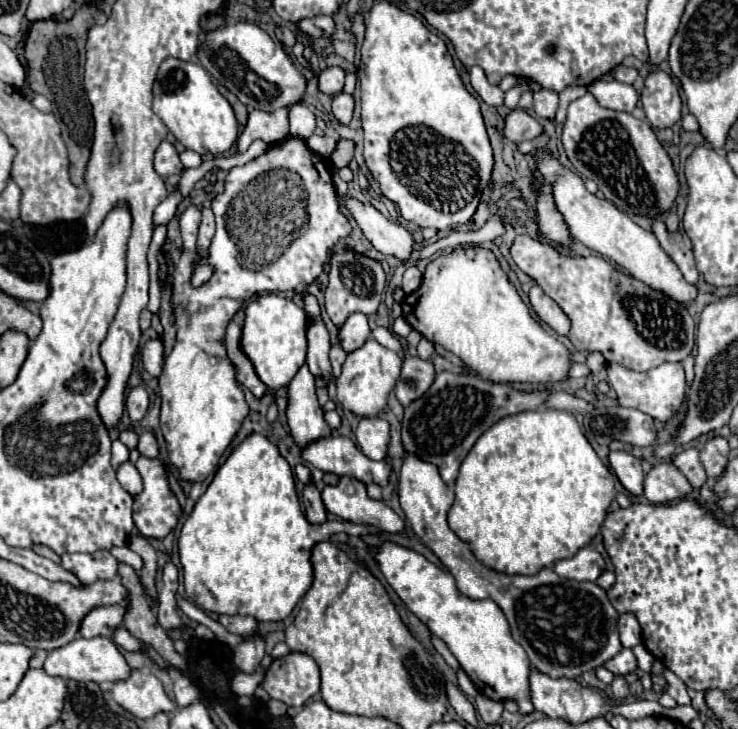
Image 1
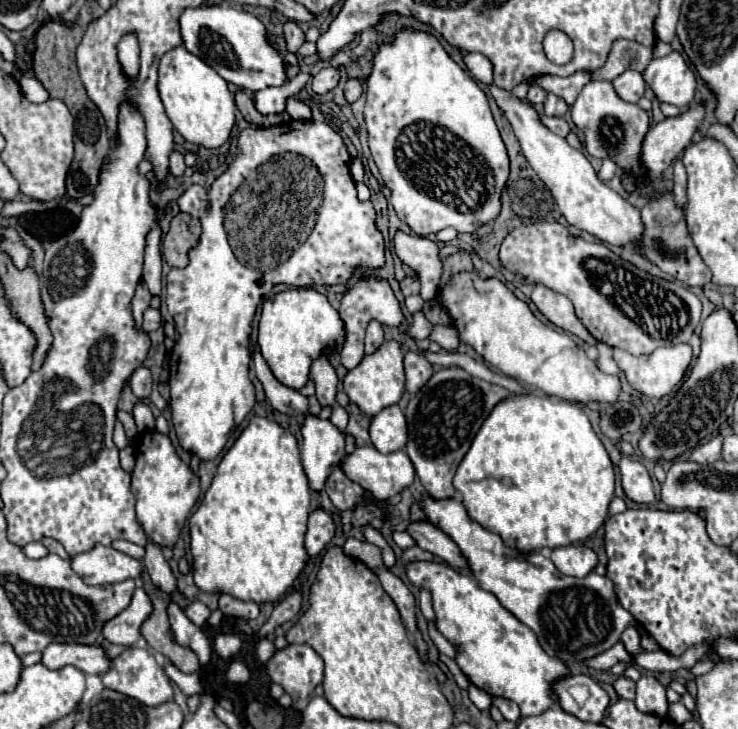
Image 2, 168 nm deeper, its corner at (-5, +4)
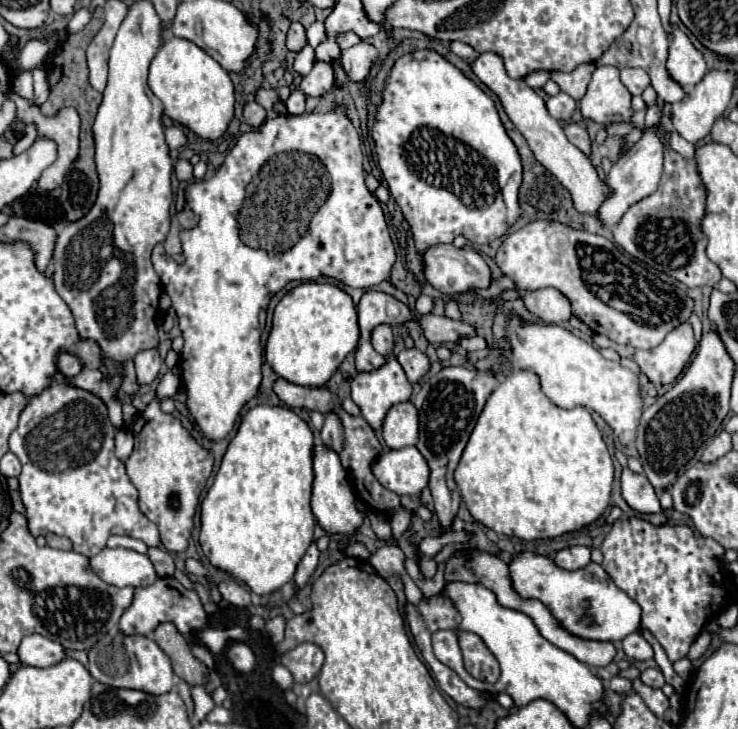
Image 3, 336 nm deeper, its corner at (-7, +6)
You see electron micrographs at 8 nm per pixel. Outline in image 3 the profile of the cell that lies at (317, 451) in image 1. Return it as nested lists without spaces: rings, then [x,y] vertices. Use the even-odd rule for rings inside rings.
[[[406,446],[400,450],[382,450],[372,462],[372,474],[384,488],[402,496],[420,494],[428,486],[430,470],[422,454],[414,446]]]

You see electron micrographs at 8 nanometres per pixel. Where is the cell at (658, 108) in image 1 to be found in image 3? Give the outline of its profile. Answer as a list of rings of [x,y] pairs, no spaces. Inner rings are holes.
[[[674,28],[674,40],[670,42],[670,54],[666,62],[668,74],[682,88],[690,88],[706,74],[706,62],[702,54],[692,46],[688,36]]]

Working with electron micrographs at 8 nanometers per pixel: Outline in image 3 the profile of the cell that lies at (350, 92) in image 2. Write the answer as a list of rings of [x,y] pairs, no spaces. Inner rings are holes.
[[[360,42],[350,50],[342,52],[342,66],[352,82],[362,82],[368,76],[370,66],[374,64],[376,58],[378,50],[366,42]]]

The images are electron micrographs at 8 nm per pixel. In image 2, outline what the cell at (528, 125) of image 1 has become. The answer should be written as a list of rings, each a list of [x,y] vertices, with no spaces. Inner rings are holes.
[[[542,116],[542,122],[544,122],[544,126],[548,126],[554,134],[558,134],[562,138],[570,134],[570,126],[568,126],[568,122],[564,118],[548,118],[548,116]]]

